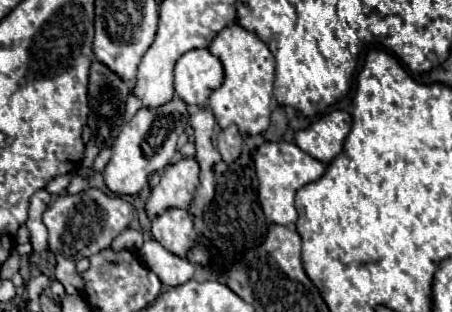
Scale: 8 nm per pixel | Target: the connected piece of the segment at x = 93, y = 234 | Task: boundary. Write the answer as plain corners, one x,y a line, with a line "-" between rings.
88,188
78,194
58,196
56,202
44,212
42,220
48,228
50,250
58,258
56,280
64,284
68,294
82,292
82,278
76,272
76,262
80,258
88,258
88,256
98,254
100,250
108,248
112,244
112,240
124,228
128,228
132,216
134,216
134,206
128,200
124,200
120,196
108,196
98,188

